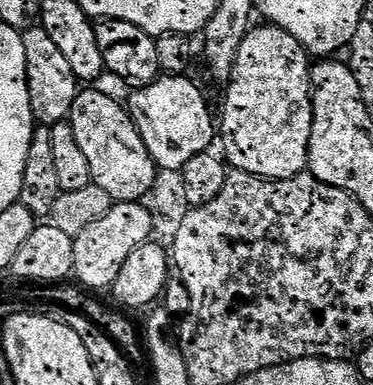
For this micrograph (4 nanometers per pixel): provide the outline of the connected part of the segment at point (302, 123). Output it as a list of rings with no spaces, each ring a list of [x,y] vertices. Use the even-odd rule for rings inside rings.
[[[272,24],[249,31],[233,63],[229,106],[237,110],[233,118],[233,150],[237,155],[232,165],[245,174],[254,174],[274,182],[299,178],[309,164],[309,145],[313,139],[313,88],[311,85],[311,55],[295,36]]]

